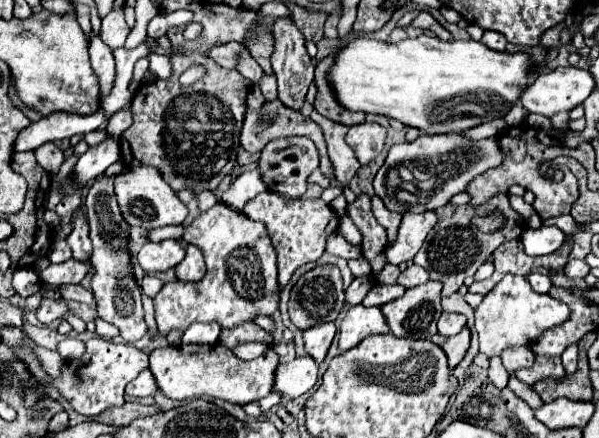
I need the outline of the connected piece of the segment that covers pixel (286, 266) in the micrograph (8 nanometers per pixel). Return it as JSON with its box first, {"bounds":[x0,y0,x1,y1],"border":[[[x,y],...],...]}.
{"bounds":[243,193,339,291],"border":[[[261,193],[249,205],[245,205],[243,213],[251,221],[261,221],[267,229],[267,235],[277,251],[277,265],[279,265],[279,291],[289,283],[291,275],[295,273],[297,267],[317,261],[327,243],[327,225],[329,225],[329,235],[339,227],[339,219],[331,205],[327,205],[323,199],[299,199],[299,201],[285,201],[283,197],[277,197],[275,193]]]}

